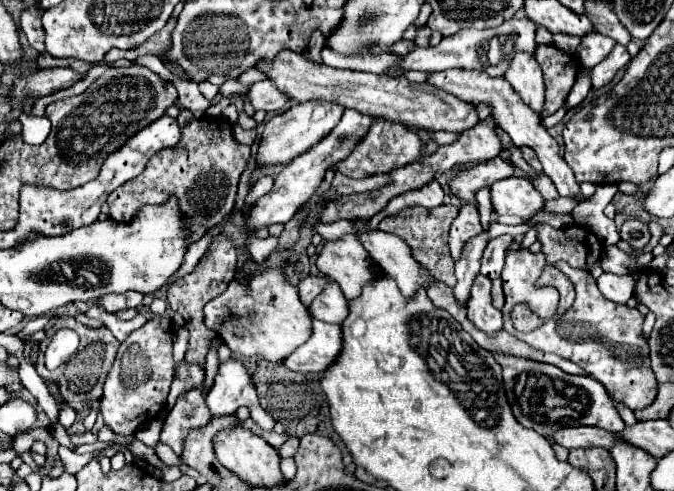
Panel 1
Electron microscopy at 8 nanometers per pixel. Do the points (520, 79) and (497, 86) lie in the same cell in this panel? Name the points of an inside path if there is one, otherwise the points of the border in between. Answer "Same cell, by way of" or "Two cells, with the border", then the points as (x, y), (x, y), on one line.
Two cells, with the border (504, 77), (520, 95), (520, 98), (536, 114), (540, 114)

